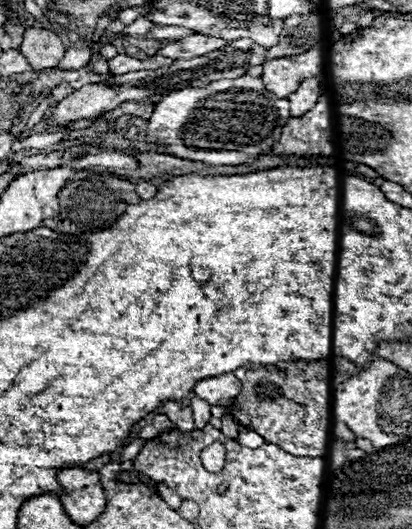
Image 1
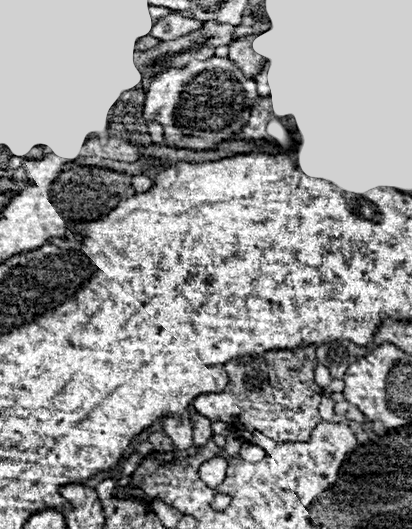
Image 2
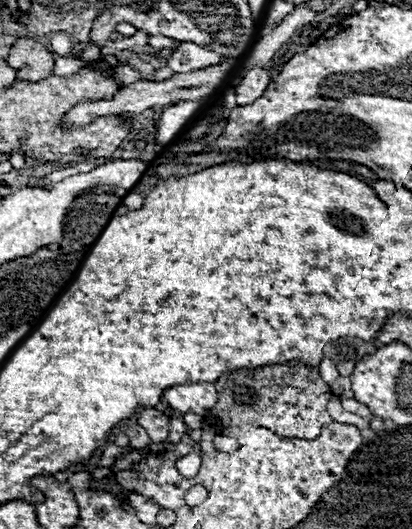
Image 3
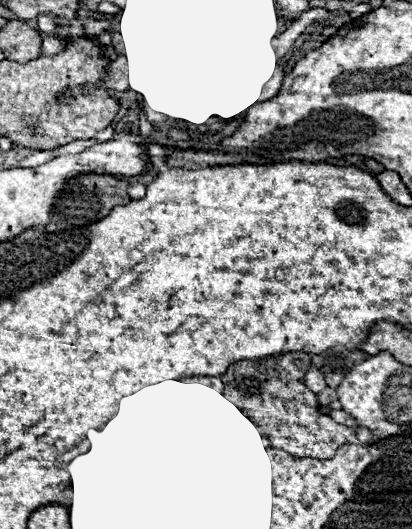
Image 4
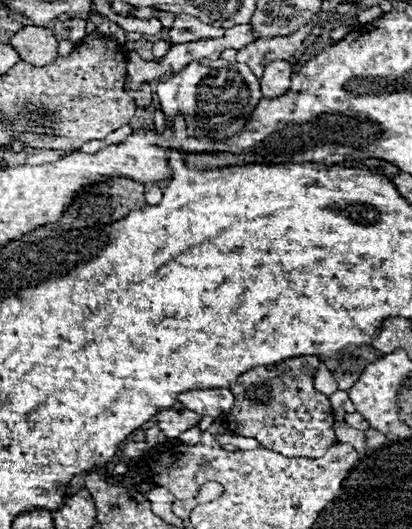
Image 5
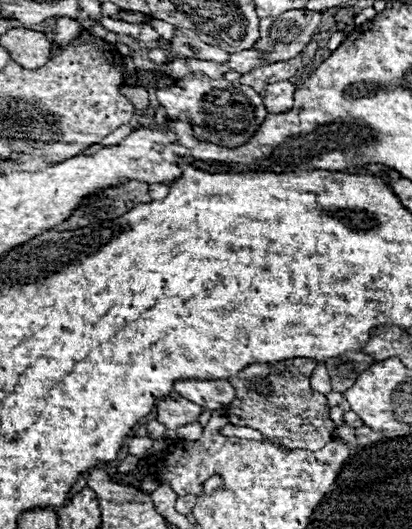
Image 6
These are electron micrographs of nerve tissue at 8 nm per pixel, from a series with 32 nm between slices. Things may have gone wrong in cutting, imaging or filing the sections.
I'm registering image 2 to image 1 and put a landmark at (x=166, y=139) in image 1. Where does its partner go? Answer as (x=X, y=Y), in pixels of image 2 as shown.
(x=159, y=128)

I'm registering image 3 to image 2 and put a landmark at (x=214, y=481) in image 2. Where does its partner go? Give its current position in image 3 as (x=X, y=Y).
(x=190, y=475)

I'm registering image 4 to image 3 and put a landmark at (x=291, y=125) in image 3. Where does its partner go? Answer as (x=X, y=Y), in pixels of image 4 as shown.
(x=309, y=124)

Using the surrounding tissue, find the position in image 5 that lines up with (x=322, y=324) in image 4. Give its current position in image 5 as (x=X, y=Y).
(x=334, y=325)

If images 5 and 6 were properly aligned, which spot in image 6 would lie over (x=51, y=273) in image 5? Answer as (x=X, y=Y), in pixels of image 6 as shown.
(x=54, y=271)

